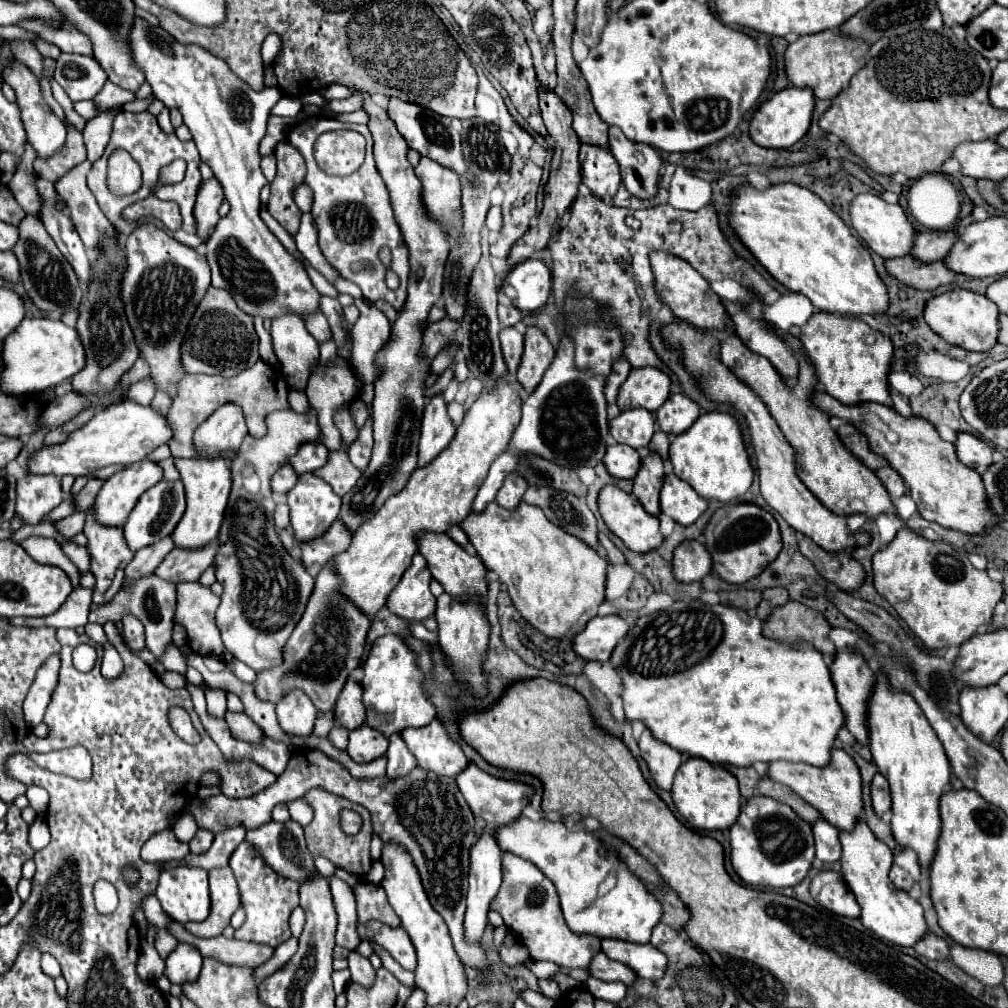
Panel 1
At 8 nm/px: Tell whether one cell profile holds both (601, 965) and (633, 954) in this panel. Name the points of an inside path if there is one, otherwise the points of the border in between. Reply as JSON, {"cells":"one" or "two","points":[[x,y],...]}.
{"cells":"two","points":[[601,952],[604,952],[606,957],[612,959],[612,961],[625,963],[625,966],[634,970],[641,978]]}

